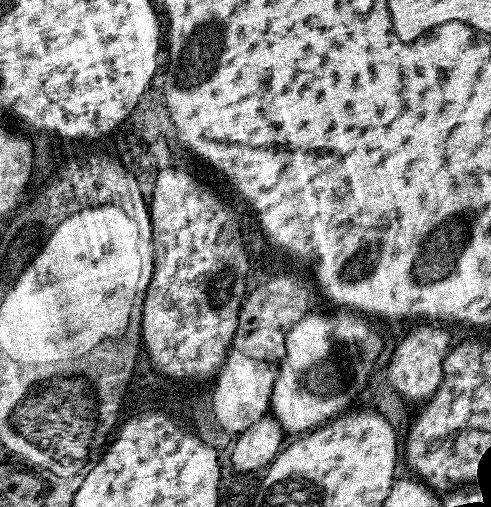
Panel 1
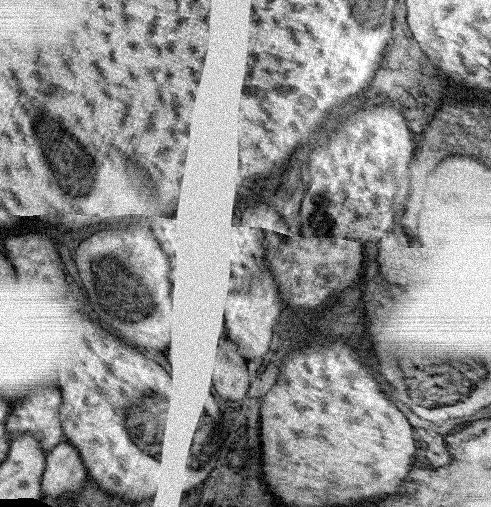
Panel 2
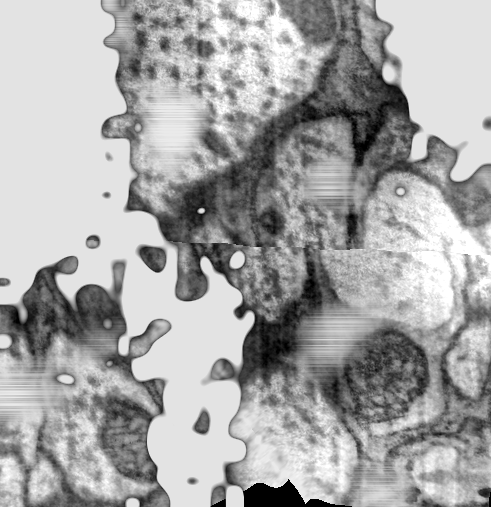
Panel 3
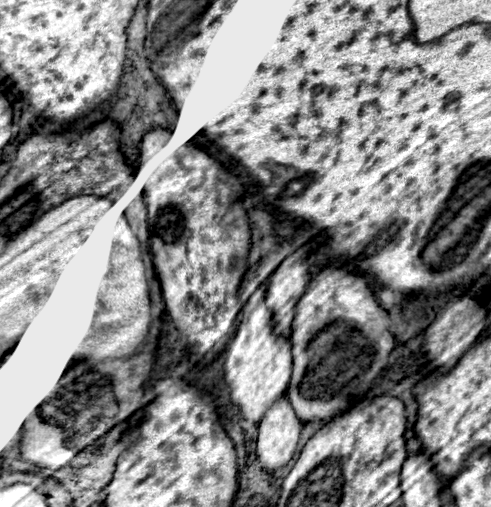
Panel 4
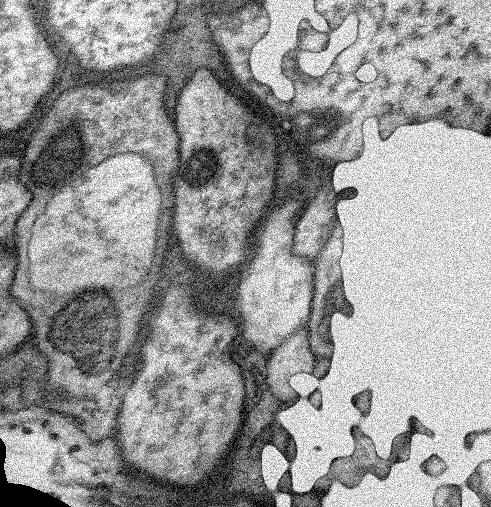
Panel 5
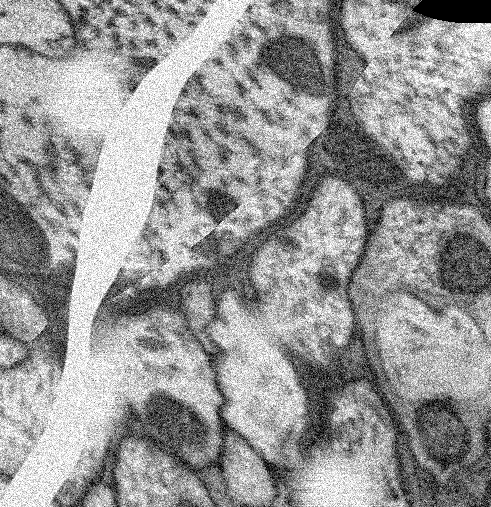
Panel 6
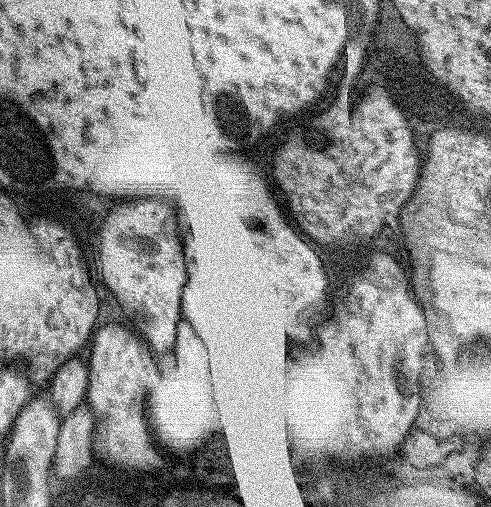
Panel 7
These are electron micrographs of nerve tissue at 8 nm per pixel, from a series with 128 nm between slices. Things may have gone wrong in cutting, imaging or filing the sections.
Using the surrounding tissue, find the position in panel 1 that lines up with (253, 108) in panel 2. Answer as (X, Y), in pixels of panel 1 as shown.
(302, 171)

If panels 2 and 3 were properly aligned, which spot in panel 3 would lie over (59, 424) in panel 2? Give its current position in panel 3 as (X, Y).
(38, 447)

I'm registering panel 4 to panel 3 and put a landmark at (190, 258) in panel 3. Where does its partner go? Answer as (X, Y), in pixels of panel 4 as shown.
(269, 303)

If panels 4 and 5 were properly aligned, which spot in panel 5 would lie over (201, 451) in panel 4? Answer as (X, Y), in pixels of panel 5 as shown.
(208, 388)

